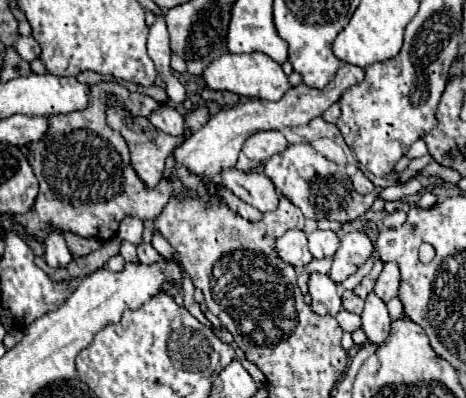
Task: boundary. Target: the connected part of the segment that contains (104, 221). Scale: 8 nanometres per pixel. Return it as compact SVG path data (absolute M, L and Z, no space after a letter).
M99 82L91 88L91 106L87 112L49 116L47 136L31 144L27 154L27 160L39 180L39 194L33 208L27 214L17 216L17 222L35 240L45 242L53 230L59 230L73 232L81 238L97 238L105 244L117 234L123 218L137 216L141 220L155 220L169 198L175 192L183 192L179 182L167 180L161 180L153 190L145 188L129 162L125 138L107 124L111 96L119 108L137 118L149 118L159 108L159 102L147 94L129 92L117 82Z

